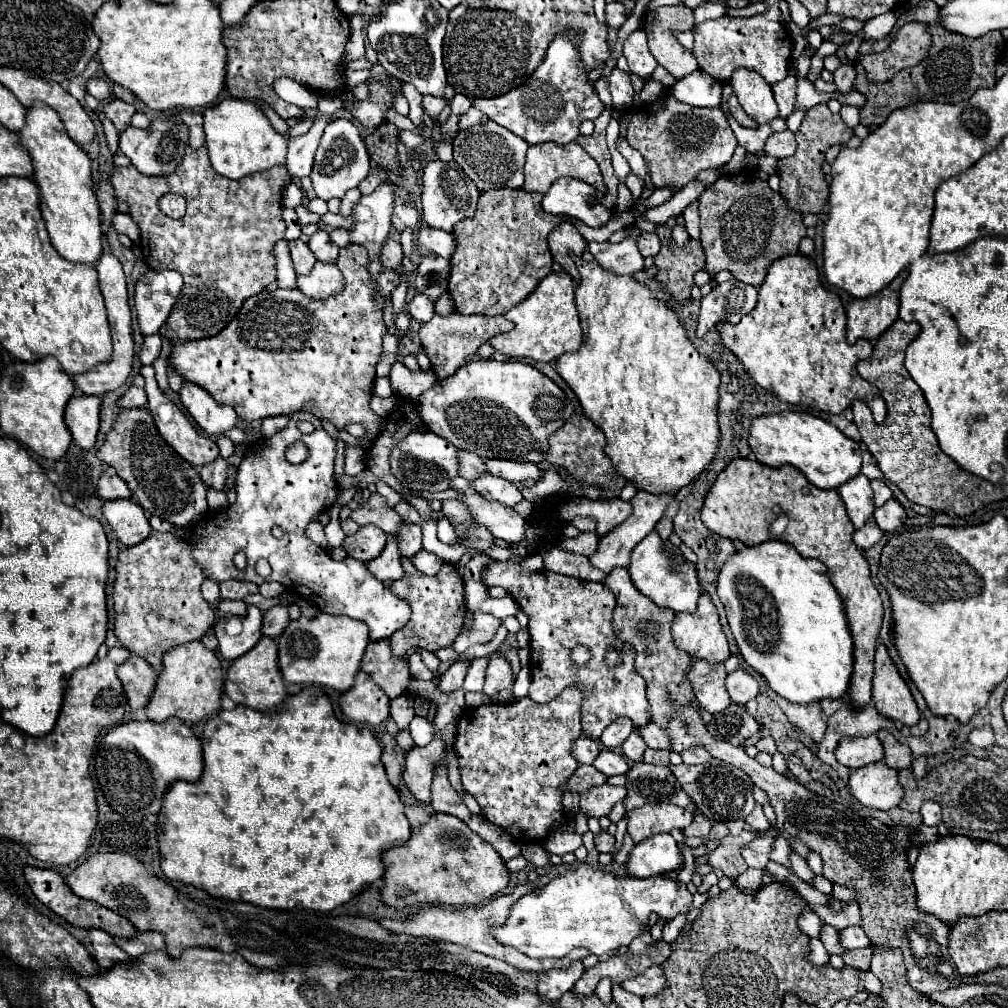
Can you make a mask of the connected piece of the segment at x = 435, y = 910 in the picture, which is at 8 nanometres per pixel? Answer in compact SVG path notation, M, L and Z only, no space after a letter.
M517 885L513 893L509 893L509 895L499 895L499 897L495 897L495 899L491 899L491 901L481 903L479 907L467 907L467 909L461 909L461 911L459 911L459 909L443 909L443 907L419 907L419 911L417 911L415 915L411 915L411 917L395 919L395 921L393 921L393 919L381 919L379 923L381 923L385 929L393 931L393 933L405 933L405 935L413 935L413 937L429 937L429 939L435 939L435 941L449 941L449 943L467 947L467 949L471 949L471 951L479 951L479 953L483 953L483 955L501 959L501 961L505 961L505 963L509 963L509 965L513 965L513 967L517 967L517 969L521 969L521 971L535 971L535 973L539 973L539 971L547 971L547 969L553 969L553 967L555 967L555 969L557 969L557 967L567 967L573 959L577 959L577 957L573 957L573 953L567 955L565 959L541 959L541 961L539 961L539 959L531 959L531 957L519 953L517 949L511 949L511 947L505 947L505 945L497 943L497 941L491 937L491 933L489 933L489 927L491 927L491 925L501 925L501 923L505 923L511 905L513 905L519 897L523 897L523 895L531 893L531 891L533 891L533 889L527 887L527 885Z

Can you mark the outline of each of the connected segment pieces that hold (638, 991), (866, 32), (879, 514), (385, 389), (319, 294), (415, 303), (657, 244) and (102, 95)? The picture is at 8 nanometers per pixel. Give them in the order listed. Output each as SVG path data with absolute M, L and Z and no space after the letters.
M652 965L635 979L627 979L621 983L621 987L629 993L635 993L639 997L647 995L657 995L665 987L665 976L659 965Z
M895 11L895 13L885 13L885 15L877 15L875 19L869 19L863 27L863 37L865 39L881 39L881 37L889 35L893 25L897 23L899 15L901 13Z
M891 499L883 507L877 507L873 517L883 531L895 531L903 525L903 521L907 519L907 513L897 499Z
M381 377L381 379L375 381L375 395L379 395L379 397L395 397L389 377Z
M317 261L309 275L297 277L297 287L309 297L327 299L343 289L343 277L335 263L329 265L329 263Z
M415 295L411 301L409 301L409 315L421 323L427 323L435 311L433 311L433 301L427 297L427 295Z
M641 233L639 237L639 251L643 257L655 257L661 249L661 241L655 233Z
M91 79L91 81L87 83L87 91L89 91L97 101L101 101L101 103L105 103L105 101L111 99L111 89L109 89L109 85L107 85L103 79Z

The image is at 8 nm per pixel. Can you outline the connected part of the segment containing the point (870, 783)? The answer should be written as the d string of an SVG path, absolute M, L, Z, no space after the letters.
M883 761L853 769L849 791L861 805L881 811L897 807L903 799L903 789L897 783L897 771L887 767Z

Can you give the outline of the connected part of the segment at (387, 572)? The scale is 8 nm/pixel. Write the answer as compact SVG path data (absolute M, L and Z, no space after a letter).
M391 537L379 557L367 563L367 569L381 581L391 583L403 577L403 565L401 565L401 553L397 549L397 537Z

